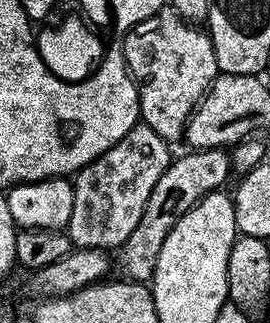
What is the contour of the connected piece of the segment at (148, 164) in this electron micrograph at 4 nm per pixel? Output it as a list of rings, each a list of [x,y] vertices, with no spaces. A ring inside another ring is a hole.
[[[144,123],[134,125],[132,131],[123,135],[119,143],[115,143],[103,155],[99,155],[91,163],[77,170],[72,178],[75,203],[71,203],[71,219],[67,226],[67,232],[74,246],[79,249],[97,248],[104,251],[116,250],[135,231],[139,219],[143,219],[143,207],[147,207],[147,199],[151,199],[151,191],[155,183],[159,183],[159,175],[167,171],[171,160],[170,142],[165,141],[151,127]]]

